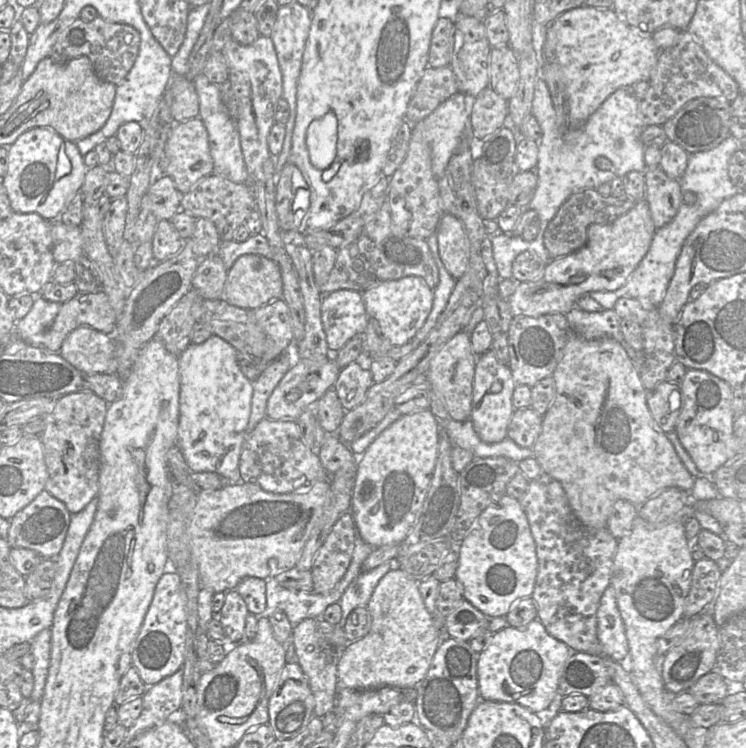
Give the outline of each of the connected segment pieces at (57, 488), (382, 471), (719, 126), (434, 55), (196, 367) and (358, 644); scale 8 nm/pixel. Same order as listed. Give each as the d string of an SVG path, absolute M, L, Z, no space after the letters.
M91 390L66 394L57 399L53 411L44 416L44 447L48 479L44 489L62 501L71 514L83 510L99 493L100 438L108 403Z
M430 409L401 415L358 458L350 510L357 534L372 547L401 544L416 523L435 470L440 428Z
M696 98L686 103L664 125L667 141L674 142L689 154L710 150L730 135L730 106L721 98Z
M441 16L432 31L428 66L440 68L450 65L454 50L455 23L449 16Z
M212 334L202 344L193 344L179 357L179 446L192 472L213 472L226 483L240 481L239 463L248 435L253 382L241 372L237 350Z
M401 568L389 571L375 588L367 609L371 615L369 632L341 650L339 689L415 688L425 678L440 642L447 637L426 609L419 582Z

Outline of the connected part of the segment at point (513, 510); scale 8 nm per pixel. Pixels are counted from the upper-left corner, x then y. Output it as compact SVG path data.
M505 494L499 502L480 514L467 536L459 543L458 563L455 579L462 586L464 599L488 618L506 616L517 601L532 596L538 573L536 543L518 499Z

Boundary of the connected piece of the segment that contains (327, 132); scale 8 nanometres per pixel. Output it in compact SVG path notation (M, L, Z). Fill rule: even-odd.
M333 111L313 120L306 132L310 163L319 170L330 167L336 157L337 118Z

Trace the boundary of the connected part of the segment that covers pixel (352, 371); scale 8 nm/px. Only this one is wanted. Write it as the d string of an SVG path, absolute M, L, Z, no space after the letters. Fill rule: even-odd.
M356 361L341 369L333 386L346 411L357 407L374 384L369 368L361 367Z

